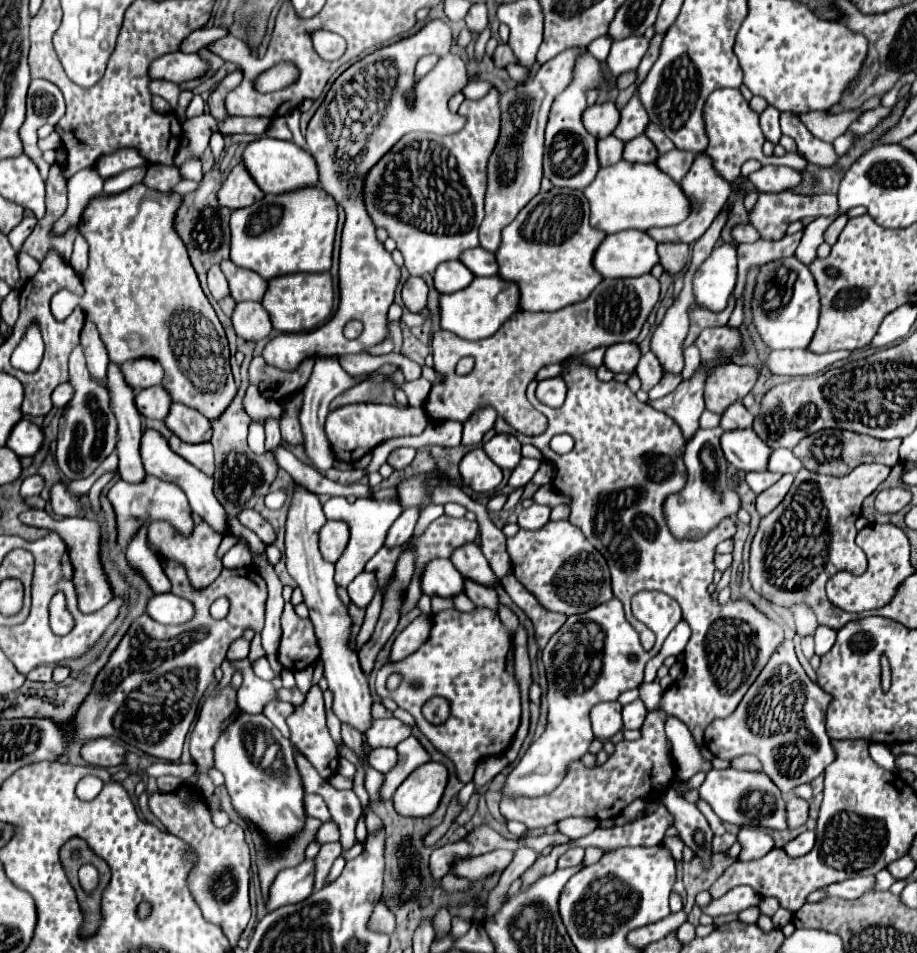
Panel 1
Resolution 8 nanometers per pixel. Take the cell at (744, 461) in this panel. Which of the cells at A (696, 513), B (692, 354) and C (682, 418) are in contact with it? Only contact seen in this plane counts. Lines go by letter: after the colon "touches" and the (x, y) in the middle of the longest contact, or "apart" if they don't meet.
A: touches (721, 449)
B: apart
C: apart

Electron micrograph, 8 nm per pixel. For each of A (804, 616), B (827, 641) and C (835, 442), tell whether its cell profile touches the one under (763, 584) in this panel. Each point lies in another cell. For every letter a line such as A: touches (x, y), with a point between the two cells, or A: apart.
A: touches (809, 608)
B: touches (827, 627)
C: touches (847, 473)

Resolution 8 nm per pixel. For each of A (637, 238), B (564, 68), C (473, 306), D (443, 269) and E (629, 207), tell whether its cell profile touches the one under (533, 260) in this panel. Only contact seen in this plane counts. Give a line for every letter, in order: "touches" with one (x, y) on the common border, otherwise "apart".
A: touches (593, 257)
B: touches (512, 220)
C: touches (516, 288)
D: apart
E: touches (589, 215)

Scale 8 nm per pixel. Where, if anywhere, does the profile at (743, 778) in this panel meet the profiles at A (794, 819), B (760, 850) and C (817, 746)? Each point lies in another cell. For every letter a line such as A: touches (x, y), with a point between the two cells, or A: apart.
A: touches (784, 812)
B: touches (755, 826)
C: touches (774, 783)

